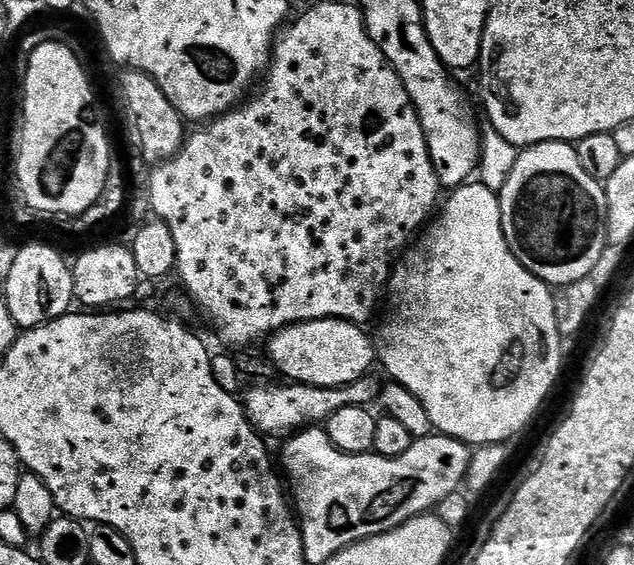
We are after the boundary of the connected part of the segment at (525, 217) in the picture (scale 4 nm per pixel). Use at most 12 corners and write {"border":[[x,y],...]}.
{"border":[[569,141],[523,148],[498,193],[512,255],[545,285],[607,252],[603,182]]}

